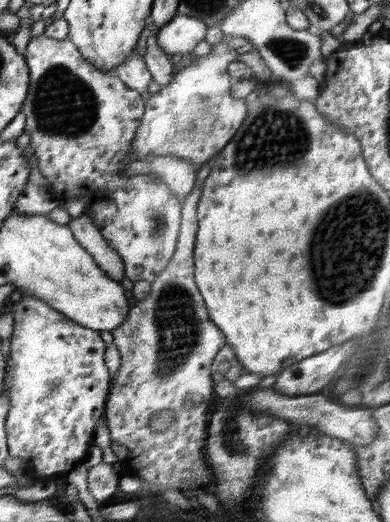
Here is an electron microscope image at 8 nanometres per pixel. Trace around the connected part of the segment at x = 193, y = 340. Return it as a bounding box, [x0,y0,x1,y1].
[105,183,229,494]

